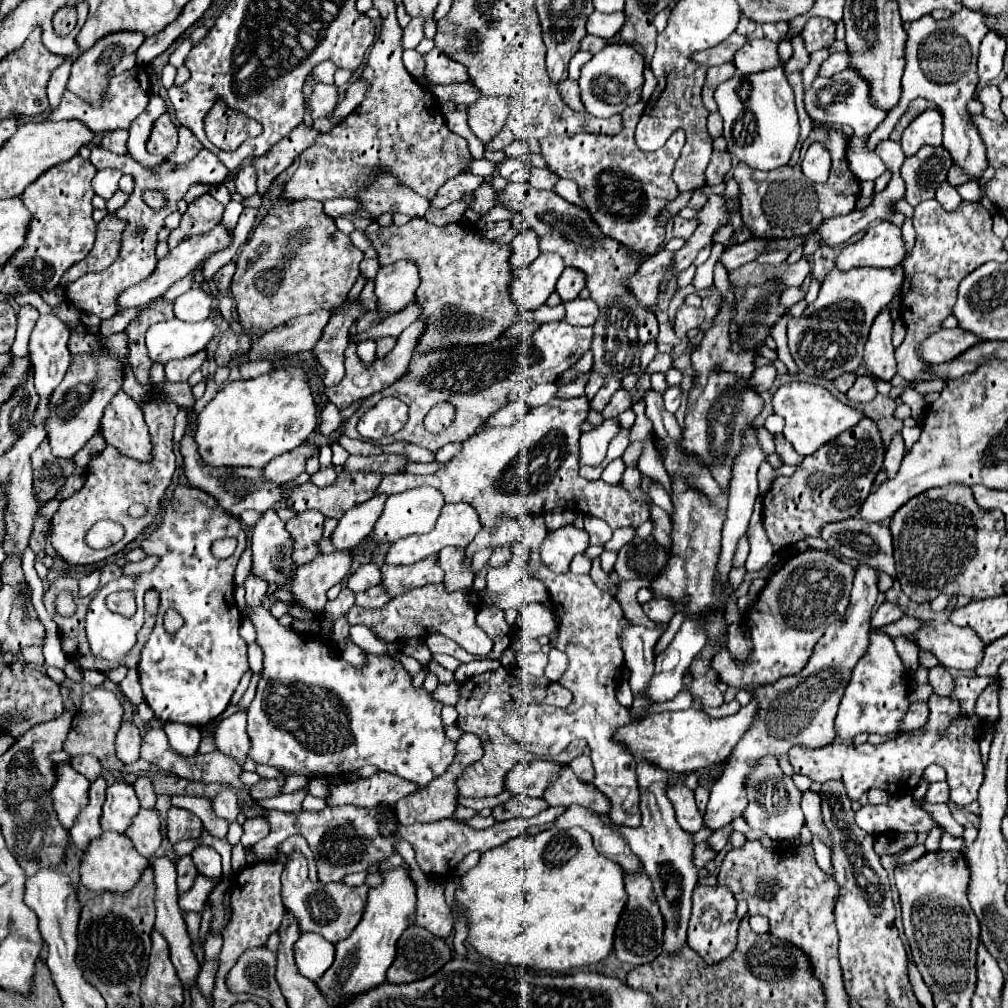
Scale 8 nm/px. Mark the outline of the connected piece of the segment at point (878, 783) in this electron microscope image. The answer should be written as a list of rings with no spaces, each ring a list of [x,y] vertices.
[[[957,676],[955,686],[949,696],[933,694],[929,698],[929,722],[917,730],[901,732],[897,738],[887,740],[885,744],[861,744],[853,746],[851,742],[835,740],[829,746],[817,750],[791,748],[789,760],[797,774],[809,776],[813,782],[825,784],[829,780],[841,780],[849,794],[849,800],[855,802],[871,788],[881,788],[891,796],[911,794],[919,784],[923,770],[929,764],[937,764],[947,772],[949,796],[955,804],[969,804],[975,800],[975,792],[981,786],[983,762],[979,754],[979,738],[983,734],[985,720],[977,718],[975,704],[989,684],[989,678],[981,676]]]

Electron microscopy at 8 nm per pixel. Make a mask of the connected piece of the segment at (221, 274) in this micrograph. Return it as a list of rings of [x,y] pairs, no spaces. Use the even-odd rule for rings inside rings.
[[[229,262],[223,268],[219,268],[219,272],[213,276],[213,282],[215,282],[217,290],[227,290],[231,286],[233,272],[235,272],[235,262]]]

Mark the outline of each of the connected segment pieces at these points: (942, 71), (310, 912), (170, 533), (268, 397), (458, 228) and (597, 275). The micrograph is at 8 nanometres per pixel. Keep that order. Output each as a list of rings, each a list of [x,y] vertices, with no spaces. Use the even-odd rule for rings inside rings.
[[[961,10],[945,20],[933,20],[933,16],[921,16],[919,20],[905,22],[905,32],[909,34],[905,46],[905,74],[901,79],[902,92],[899,103],[889,111],[887,118],[870,134],[867,147],[874,150],[877,144],[888,139],[893,128],[907,110],[909,102],[915,98],[925,98],[937,104],[943,114],[945,128],[943,128],[943,146],[949,150],[953,162],[969,174],[971,180],[979,180],[985,172],[987,164],[987,150],[977,134],[971,114],[967,112],[967,102],[973,98],[977,88],[977,56],[979,44],[983,36],[989,32],[985,26],[985,18],[977,14],[977,10]]]
[[[299,852],[287,856],[281,882],[283,882],[283,902],[287,910],[291,910],[293,916],[297,918],[301,932],[315,932],[335,944],[347,938],[361,920],[367,902],[367,890],[369,890],[367,884],[347,886],[343,882],[331,882],[331,884],[307,882],[307,860]]]
[[[179,484],[173,490],[171,504],[163,512],[161,524],[149,534],[149,538],[143,538],[139,542],[139,548],[143,548],[147,556],[157,556],[159,562],[151,572],[141,572],[135,578],[119,578],[115,582],[109,582],[93,596],[87,616],[85,616],[85,632],[87,632],[89,648],[101,660],[119,662],[121,658],[125,658],[129,654],[129,650],[133,648],[135,636],[141,626],[141,596],[149,588],[157,590],[161,594],[157,626],[153,628],[147,644],[143,646],[141,662],[139,662],[139,678],[141,678],[145,702],[151,706],[151,710],[155,714],[167,716],[165,718],[167,722],[181,722],[181,724],[201,728],[209,722],[213,722],[229,706],[229,700],[231,700],[241,676],[249,668],[247,666],[247,644],[239,636],[241,614],[239,614],[235,598],[233,598],[233,590],[235,590],[233,572],[235,572],[239,556],[245,550],[245,532],[241,528],[241,520],[233,518],[233,514],[225,514],[225,510],[221,510],[221,506],[217,506],[217,500],[211,494],[205,494],[203,490],[197,490],[193,486]],[[213,532],[215,532],[215,540],[227,538],[227,536],[235,536],[239,540],[233,556],[229,556],[225,560],[219,560],[213,556],[213,552],[211,552],[211,544],[215,542],[211,538]],[[113,590],[133,590],[135,592],[135,602],[137,602],[135,616],[125,618],[121,614],[109,612],[105,608],[105,596],[111,594]],[[167,608],[175,608],[181,614],[181,618],[185,620],[183,628],[179,628],[175,634],[167,634],[163,628],[163,614],[167,612]]]
[[[285,366],[273,368],[265,376],[251,380],[235,380],[225,384],[223,390],[215,394],[215,398],[205,406],[199,414],[199,428],[195,432],[195,442],[199,444],[199,454],[211,466],[255,466],[263,468],[275,456],[291,452],[301,442],[309,438],[309,434],[317,426],[317,408],[311,396],[311,388],[307,382],[307,374],[301,366]]]
[[[413,218],[405,226],[387,226],[379,228],[375,234],[369,234],[381,264],[393,264],[397,260],[411,260],[419,268],[420,284],[419,294],[415,296],[415,304],[421,308],[421,316],[425,318],[425,334],[421,336],[421,342],[417,342],[417,352],[427,350],[451,350],[453,346],[479,346],[489,344],[497,336],[501,336],[511,324],[515,322],[528,322],[543,324],[561,320],[565,316],[563,304],[559,306],[547,306],[543,304],[536,310],[528,311],[521,315],[521,306],[513,304],[509,300],[511,290],[511,264],[509,254],[511,246],[509,242],[495,242],[479,234],[479,230],[471,224],[449,224],[449,226],[433,226],[425,218]]]
[[[507,184],[501,192],[499,202],[505,202],[507,208],[519,212],[531,230],[539,234],[539,248],[541,252],[559,252],[567,266],[575,266],[585,272],[587,288],[591,298],[599,306],[599,318],[595,322],[595,336],[593,336],[593,370],[587,382],[587,394],[595,394],[605,378],[623,380],[629,374],[637,374],[641,364],[641,352],[647,342],[657,338],[659,326],[657,318],[651,310],[645,310],[625,286],[621,286],[621,278],[633,274],[641,262],[633,262],[625,250],[621,250],[621,242],[613,242],[613,238],[605,238],[601,228],[589,218],[589,212],[583,208],[569,204],[555,192],[543,192],[525,184]],[[629,326],[635,326],[635,338],[629,338]]]

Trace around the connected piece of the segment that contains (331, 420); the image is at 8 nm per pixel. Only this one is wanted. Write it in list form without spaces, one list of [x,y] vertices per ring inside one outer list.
[[[357,400],[357,402],[353,402],[353,406],[349,406],[349,410],[337,410],[335,405],[329,402],[329,404],[323,408],[323,412],[321,412],[321,434],[325,437],[329,437],[329,434],[331,434],[337,426],[341,426],[343,420],[347,420],[351,414],[355,414],[355,412],[359,410],[361,404],[363,404],[363,400]]]

